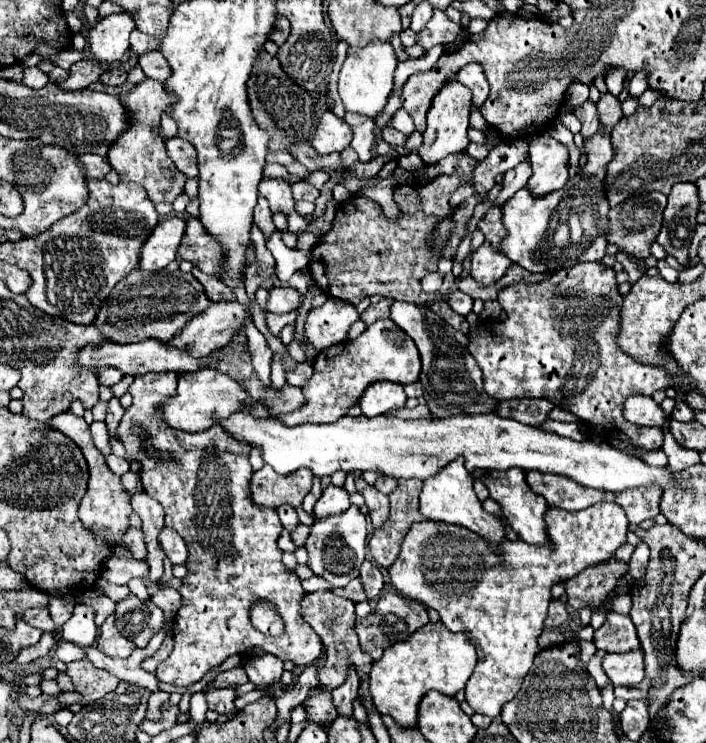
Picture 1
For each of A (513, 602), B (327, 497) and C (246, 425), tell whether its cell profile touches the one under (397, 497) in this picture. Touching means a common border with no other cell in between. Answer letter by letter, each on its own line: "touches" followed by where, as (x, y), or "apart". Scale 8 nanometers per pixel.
A: touches (402, 542)
B: apart
C: touches (410, 478)

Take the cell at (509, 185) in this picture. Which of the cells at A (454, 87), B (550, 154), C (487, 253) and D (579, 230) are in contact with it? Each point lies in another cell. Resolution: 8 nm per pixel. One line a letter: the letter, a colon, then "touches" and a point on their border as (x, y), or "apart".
A: apart
B: touches (531, 172)
C: apart
D: touches (512, 196)

